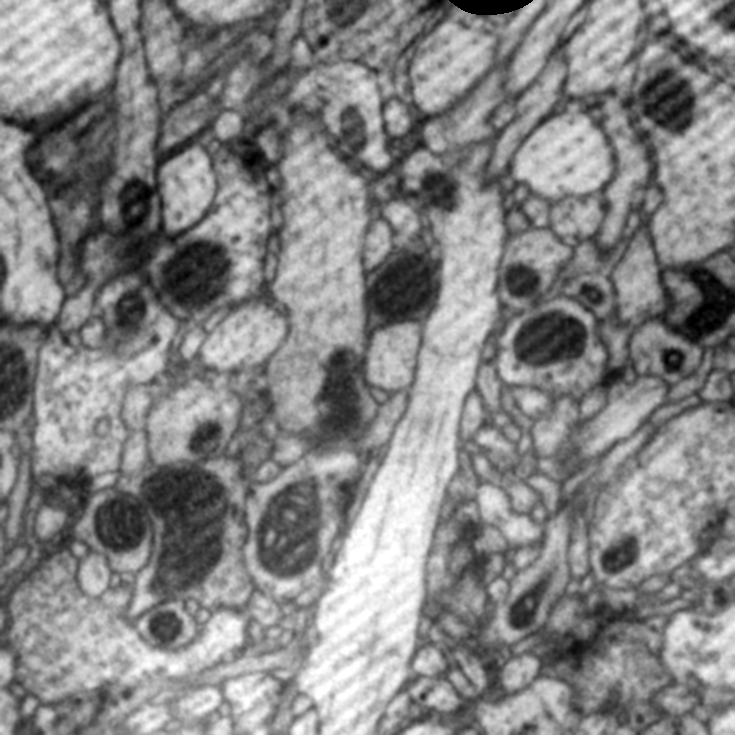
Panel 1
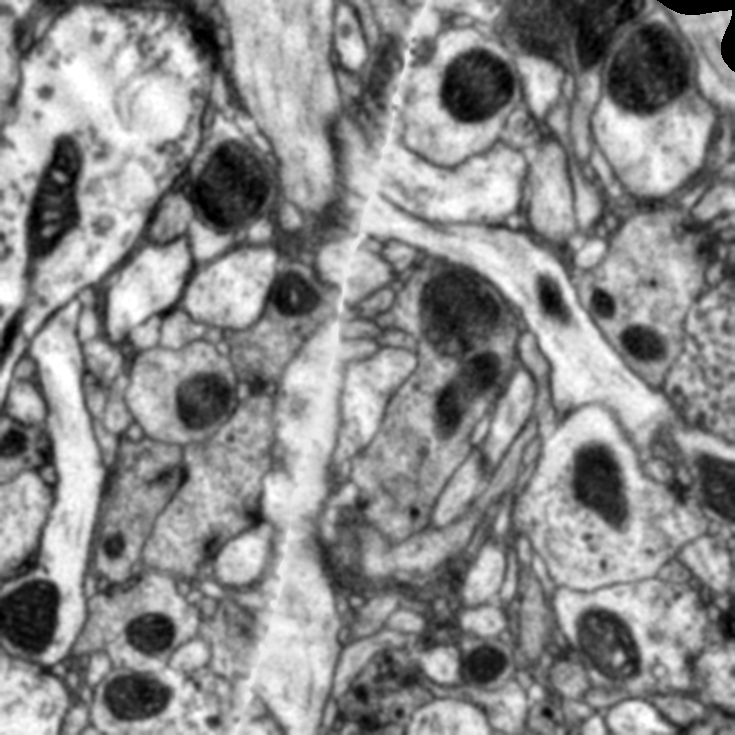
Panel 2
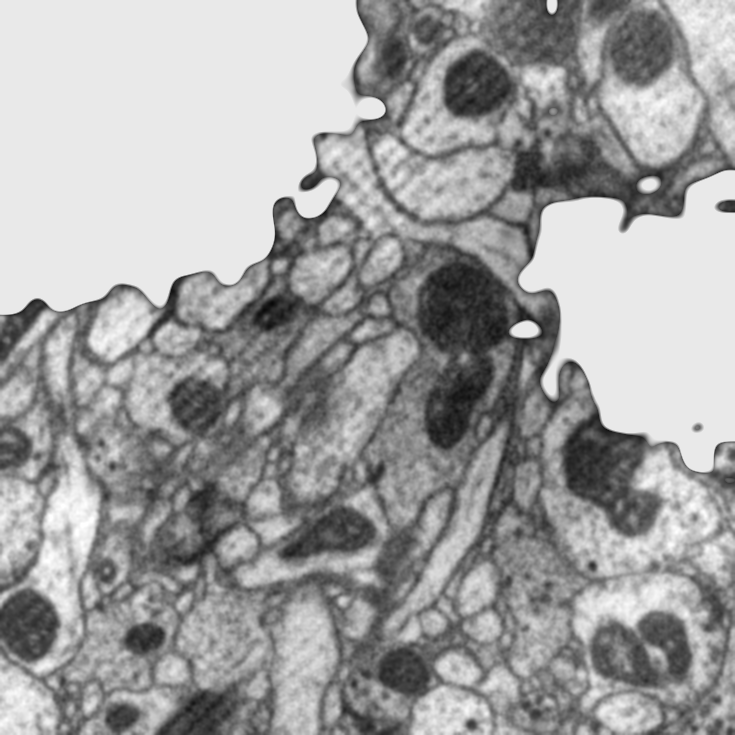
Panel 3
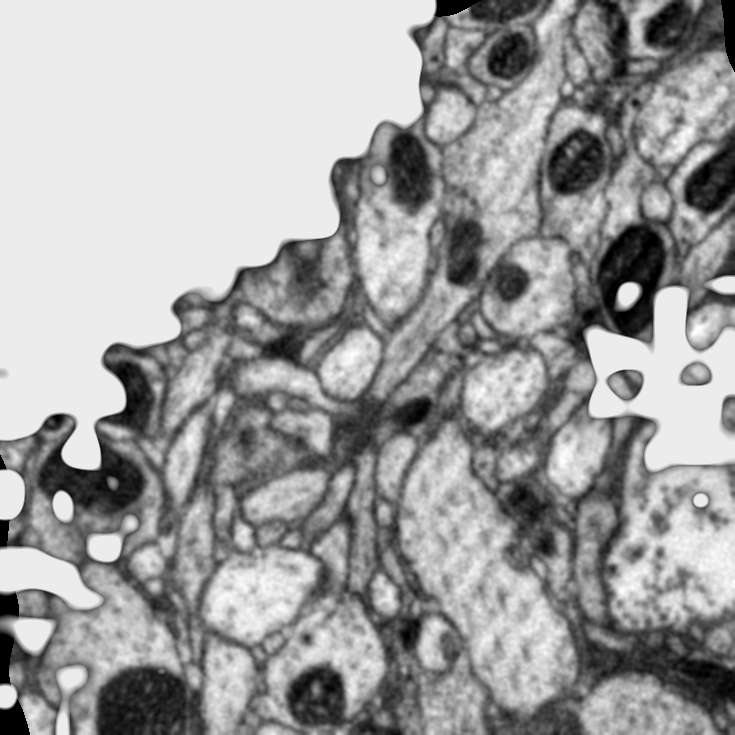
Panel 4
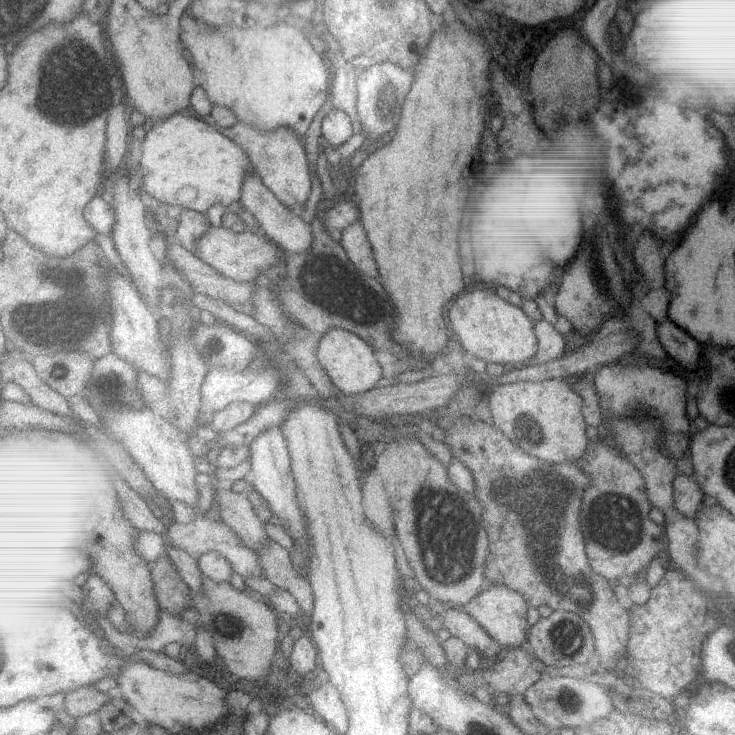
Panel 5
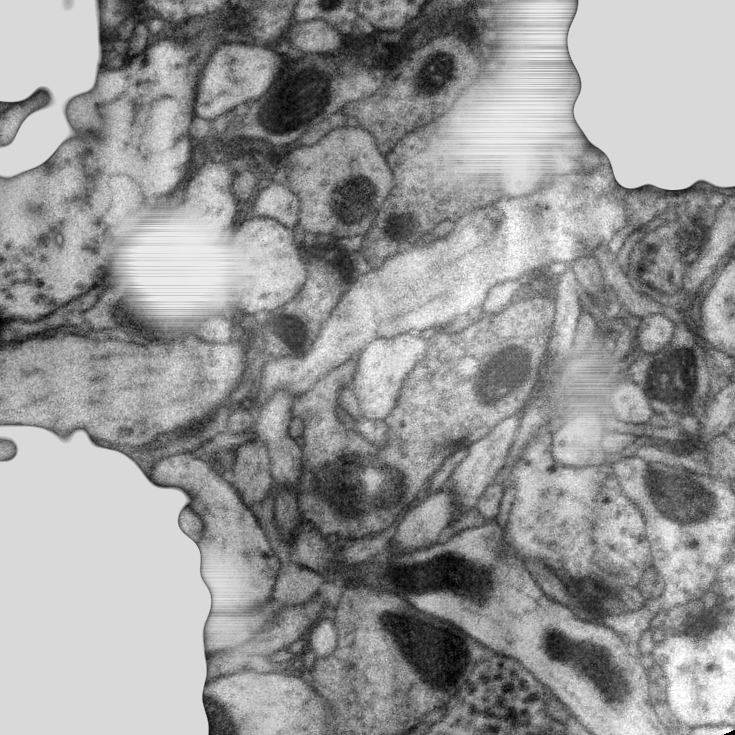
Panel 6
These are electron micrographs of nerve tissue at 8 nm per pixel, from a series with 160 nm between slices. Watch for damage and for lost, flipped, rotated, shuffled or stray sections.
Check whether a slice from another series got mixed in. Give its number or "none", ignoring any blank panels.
none

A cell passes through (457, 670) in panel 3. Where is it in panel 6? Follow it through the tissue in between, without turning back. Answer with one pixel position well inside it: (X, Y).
(655, 332)

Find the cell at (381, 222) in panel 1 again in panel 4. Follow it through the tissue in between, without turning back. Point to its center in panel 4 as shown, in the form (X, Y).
(393, 458)

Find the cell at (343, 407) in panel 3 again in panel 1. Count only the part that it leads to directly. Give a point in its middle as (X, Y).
(389, 364)

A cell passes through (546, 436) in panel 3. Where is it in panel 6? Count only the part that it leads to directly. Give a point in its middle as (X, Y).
(580, 522)

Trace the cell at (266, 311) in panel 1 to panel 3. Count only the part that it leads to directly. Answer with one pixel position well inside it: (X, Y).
(216, 294)

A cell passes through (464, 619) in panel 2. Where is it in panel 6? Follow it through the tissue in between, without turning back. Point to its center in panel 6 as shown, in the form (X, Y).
(630, 404)

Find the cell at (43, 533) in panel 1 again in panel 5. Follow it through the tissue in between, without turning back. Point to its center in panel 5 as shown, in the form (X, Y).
(687, 494)

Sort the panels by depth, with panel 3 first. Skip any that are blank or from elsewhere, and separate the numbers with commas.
3, 2, 6, 4, 5, 1

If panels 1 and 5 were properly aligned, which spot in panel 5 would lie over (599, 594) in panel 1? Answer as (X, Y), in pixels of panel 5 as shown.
(135, 594)

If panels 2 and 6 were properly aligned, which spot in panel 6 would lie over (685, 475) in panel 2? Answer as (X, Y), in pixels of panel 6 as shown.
(575, 632)

